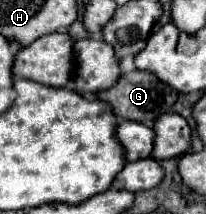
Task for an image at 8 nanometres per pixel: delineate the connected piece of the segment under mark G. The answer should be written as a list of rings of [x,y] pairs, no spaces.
[[[134,70],[134,72],[128,72],[128,74],[122,74],[118,84],[108,88],[108,90],[102,90],[98,94],[98,98],[102,98],[104,102],[108,102],[112,108],[114,108],[114,114],[122,120],[136,120],[136,122],[142,122],[146,126],[154,126],[156,118],[164,112],[172,112],[172,106],[176,104],[180,92],[164,82],[160,82],[156,78],[156,74],[152,72],[144,72],[144,70]]]

